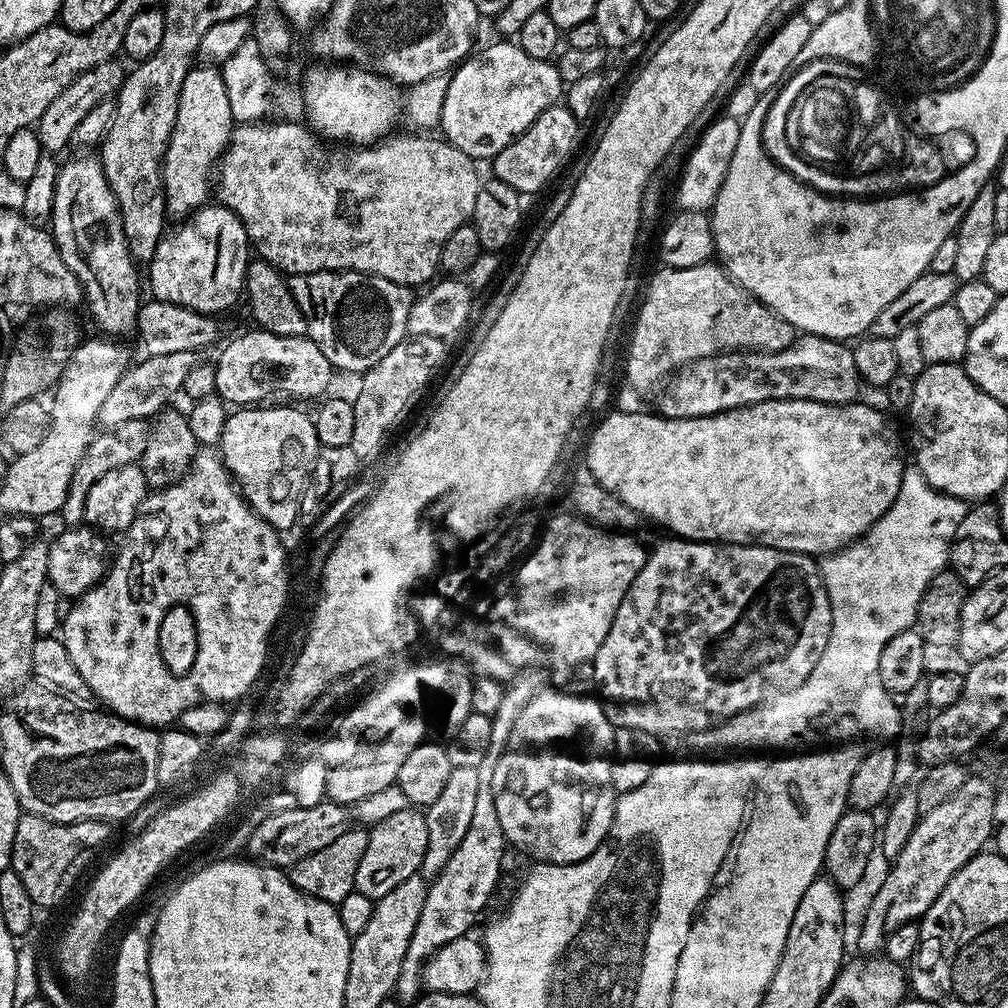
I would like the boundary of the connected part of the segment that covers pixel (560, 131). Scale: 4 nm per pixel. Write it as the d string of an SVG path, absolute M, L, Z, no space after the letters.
M560 102L552 104L546 110L542 110L542 114L538 114L538 118L528 129L513 138L510 146L506 146L497 156L492 157L490 161L491 175L506 183L507 186L513 187L519 194L542 191L551 182L552 175L556 171L557 175L573 159L572 151L576 148L576 139L580 136L580 128L582 128L581 121L574 118L574 114L567 106Z

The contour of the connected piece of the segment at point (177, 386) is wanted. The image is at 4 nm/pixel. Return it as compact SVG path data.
M181 350L178 354L145 355L141 364L133 363L127 372L118 378L114 390L110 390L106 402L100 407L98 421L101 429L119 426L121 422L131 420L148 420L165 411L172 400L172 396L180 396L186 377L198 362L197 353Z

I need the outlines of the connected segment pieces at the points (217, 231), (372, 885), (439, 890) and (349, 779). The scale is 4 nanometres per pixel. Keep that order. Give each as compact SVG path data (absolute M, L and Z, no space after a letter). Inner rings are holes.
M215 203L193 212L173 236L165 235L157 246L154 258L147 265L148 276L146 272L155 299L209 314L221 314L239 296L241 299L250 263L248 235L231 208Z
M416 806L398 810L398 814L393 814L391 818L382 818L382 822L368 828L366 855L362 857L362 863L358 866L356 891L366 894L366 898L370 898L373 902L378 901L386 894L390 894L394 886L406 882L406 878L417 875L422 866L422 858L426 858L426 818L423 811Z
M521 671L505 687L502 707L498 709L498 714L491 716L490 750L486 750L486 758L482 758L479 766L478 799L474 815L470 827L466 830L466 838L462 838L462 846L454 850L454 855L446 862L446 866L428 885L426 902L422 902L422 915L418 918L418 926L414 926L414 938L410 938L410 950L406 950L406 958L402 958L402 970L398 974L394 993L397 1001L411 1002L420 999L424 983L424 963L439 948L446 946L446 942L454 942L454 938L462 938L473 931L472 923L475 922L476 915L487 906L488 899L491 898L492 891L500 880L506 841L502 834L502 822L498 822L498 806L494 806L492 779L500 755L507 752L510 747L514 722L518 720L518 714L522 714L530 698L545 691L543 674L532 671Z
M410 714L386 738L375 745L372 757L361 758L355 764L334 764L331 765L326 774L325 797L333 800L335 804L345 806L355 806L362 802L362 798L370 798L370 794L375 794L383 790L384 787L397 783L399 770L405 764L405 759L409 753L422 744L426 737L428 728L424 725L424 720L420 714Z

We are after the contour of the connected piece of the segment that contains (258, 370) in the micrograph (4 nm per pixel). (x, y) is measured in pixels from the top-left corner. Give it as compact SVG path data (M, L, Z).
M263 330L251 331L234 337L221 350L220 357L215 357L215 395L219 396L225 405L256 406L267 401L264 399L274 395L275 392L281 392L284 396L320 398L329 391L328 383L334 375L332 363L307 334L283 336Z

